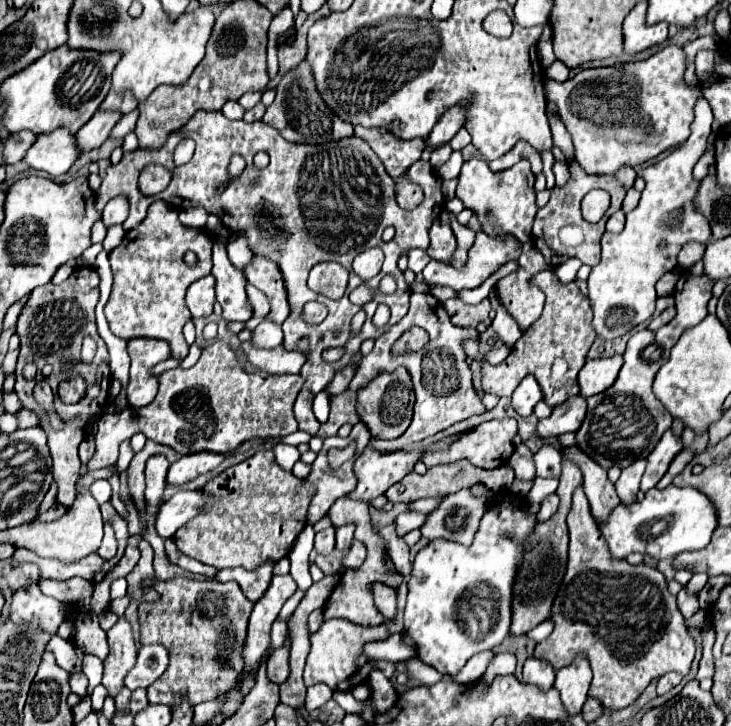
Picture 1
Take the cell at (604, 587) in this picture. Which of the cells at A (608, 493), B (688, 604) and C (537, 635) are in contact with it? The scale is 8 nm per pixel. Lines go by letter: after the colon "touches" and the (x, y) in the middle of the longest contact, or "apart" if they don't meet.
A: touches (589, 506)
B: touches (678, 609)
C: touches (550, 633)

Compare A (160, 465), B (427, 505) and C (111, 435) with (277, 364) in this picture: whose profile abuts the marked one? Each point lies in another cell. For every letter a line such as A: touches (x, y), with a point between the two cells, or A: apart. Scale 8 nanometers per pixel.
A: apart
B: apart
C: touches (283, 374)

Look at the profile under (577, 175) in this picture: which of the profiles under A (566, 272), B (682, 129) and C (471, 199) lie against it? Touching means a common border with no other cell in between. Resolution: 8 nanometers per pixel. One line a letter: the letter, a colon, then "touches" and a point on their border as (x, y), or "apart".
A: touches (569, 258)
B: touches (601, 174)
C: touches (532, 225)

